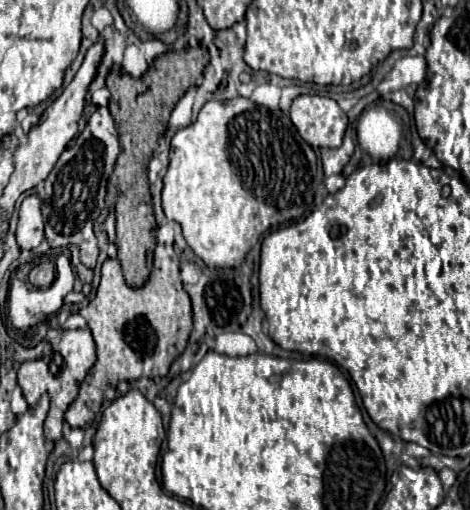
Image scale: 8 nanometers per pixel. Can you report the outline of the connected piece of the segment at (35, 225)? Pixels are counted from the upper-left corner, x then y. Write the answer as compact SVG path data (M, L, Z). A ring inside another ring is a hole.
M27 195L19 209L19 225L17 225L17 243L21 249L31 251L43 241L43 217L39 209L39 197Z

